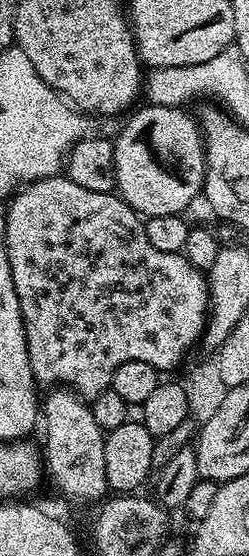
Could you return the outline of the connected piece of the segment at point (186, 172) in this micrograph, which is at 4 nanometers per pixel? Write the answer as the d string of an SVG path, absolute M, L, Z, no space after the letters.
M149 104L143 107L129 115L126 127L113 139L117 193L138 215L146 218L182 214L193 204L194 197L202 194L206 179L202 132L195 115L185 114L185 109Z

